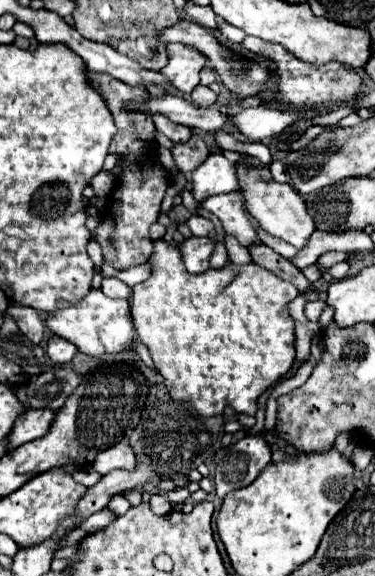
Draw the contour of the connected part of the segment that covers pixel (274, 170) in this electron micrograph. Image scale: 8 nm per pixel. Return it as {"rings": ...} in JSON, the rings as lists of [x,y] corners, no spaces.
{"rings":[[[272,160],[272,164],[268,164],[268,166],[260,164],[258,168],[268,168],[268,172],[270,172],[268,182],[288,183],[288,170],[280,160]]]}

